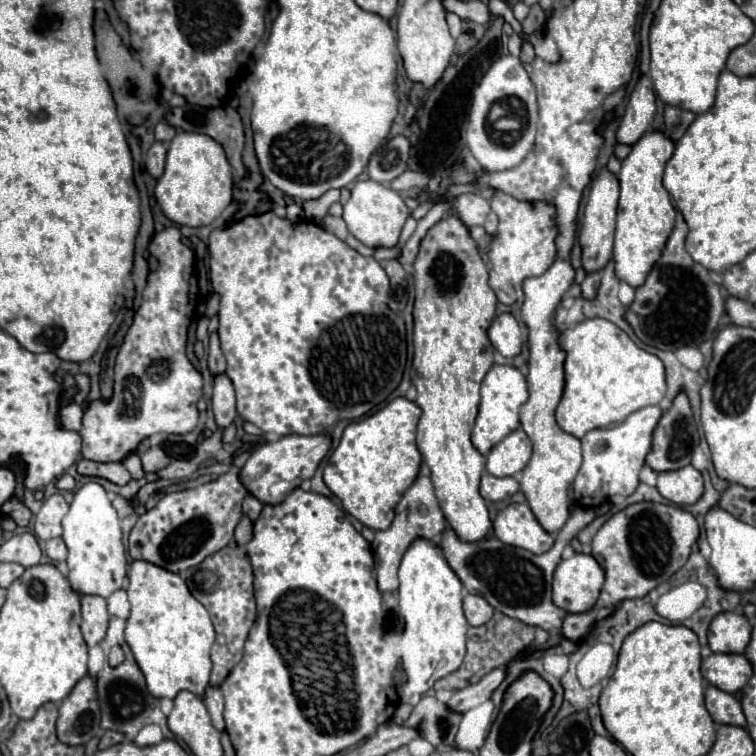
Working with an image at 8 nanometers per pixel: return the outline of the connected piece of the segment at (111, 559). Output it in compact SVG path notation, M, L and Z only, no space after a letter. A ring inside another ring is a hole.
M84 483L74 491L74 499L70 503L70 511L62 519L64 527L64 543L68 549L67 565L70 567L68 581L74 591L84 595L100 595L108 597L116 589L124 585L126 577L126 549L122 543L122 529L116 509L112 507L106 489L96 483Z

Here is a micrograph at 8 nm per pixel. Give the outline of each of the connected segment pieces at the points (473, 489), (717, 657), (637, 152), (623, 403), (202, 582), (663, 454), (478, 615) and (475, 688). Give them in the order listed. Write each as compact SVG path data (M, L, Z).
M454 217L438 221L426 233L420 245L420 253L414 261L412 277L414 277L416 301L414 301L414 359L412 359L410 379L418 389L416 405L422 409L416 445L424 463L430 467L430 479L448 525L454 529L460 541L476 543L486 539L492 529L488 505L478 491L486 459L472 445L470 433L474 427L474 419L478 415L478 383L482 381L482 375L486 375L486 371L494 365L494 347L486 331L494 319L496 295L488 285L488 267L476 249L476 241L470 239L466 227L458 223L458 219Z
M712 653L708 659L702 661L702 675L716 689L736 693L748 683L752 667L744 655Z
M646 133L634 143L630 155L622 161L622 169L618 173L620 203L618 203L612 259L616 277L634 289L646 281L646 275L660 259L662 249L674 227L676 209L672 205L670 193L662 185L664 165L672 153L674 143L664 133Z
M586 319L564 329L560 345L568 357L564 363L566 387L556 409L556 421L566 433L580 439L592 429L622 423L630 413L658 405L664 399L664 363L656 355L640 349L614 323L606 319Z
M228 545L222 551L216 551L214 555L206 557L198 567L192 567L190 571L184 571L180 575L184 583L188 585L190 593L206 607L208 613L212 613L212 625L216 629L216 641L212 645L212 675L210 685L218 687L228 673L234 669L234 665L242 659L242 647L248 637L248 631L256 619L256 599L254 599L254 575L248 555L238 545Z
M678 395L654 431L654 443L646 457L646 465L650 465L656 473L682 469L690 465L690 451L698 445L698 441L700 437L690 403L686 395Z
M468 593L464 597L464 615L470 625L478 627L478 625L486 623L492 617L492 613L494 613L494 609L488 605L488 601L484 597L472 595L472 593Z
M506 667L492 669L492 671L490 671L486 677L482 677L478 683L454 691L448 703L450 703L450 707L454 707L454 711L466 713L466 711L470 711L472 707L476 707L476 705L484 703L486 699L490 699L492 693L498 689L498 685L500 685L504 679L506 679Z

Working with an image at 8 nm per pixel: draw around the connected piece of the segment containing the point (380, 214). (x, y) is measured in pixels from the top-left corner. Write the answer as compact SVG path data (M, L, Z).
M366 179L366 181L356 181L356 185L352 187L352 195L348 199L348 203L344 205L344 215L342 219L346 221L348 225L348 231L360 239L364 245L368 247L394 247L398 243L398 235L400 235L400 229L404 225L404 221L410 217L410 215L424 215L428 211L428 205L422 203L418 205L414 211L410 211L404 203L404 199L400 195L396 195L396 191L392 189L380 189L382 185L372 181L372 179Z

